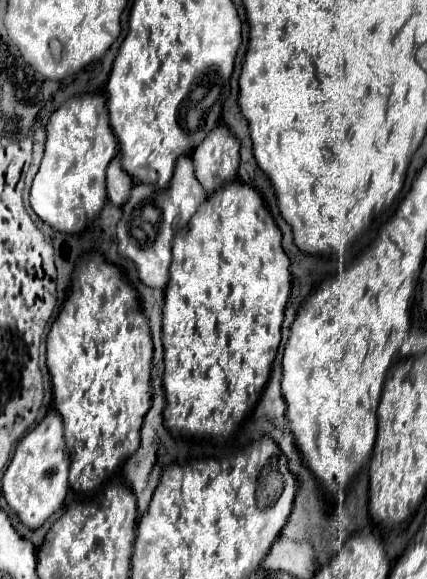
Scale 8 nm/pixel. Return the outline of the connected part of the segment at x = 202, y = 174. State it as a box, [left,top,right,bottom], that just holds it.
[193,124,239,194]

